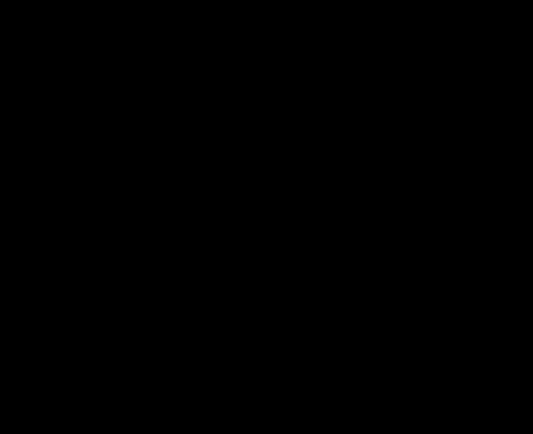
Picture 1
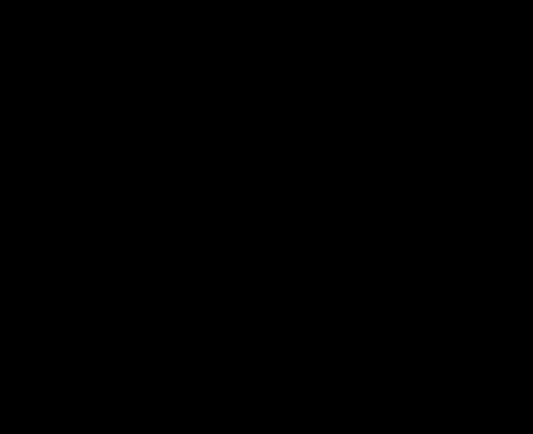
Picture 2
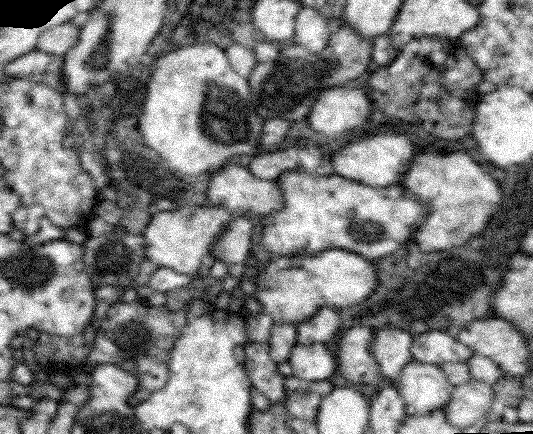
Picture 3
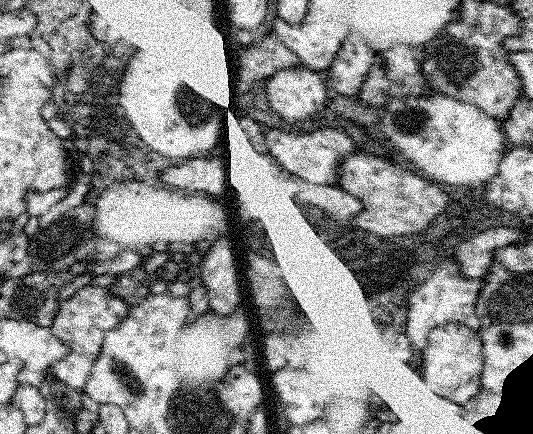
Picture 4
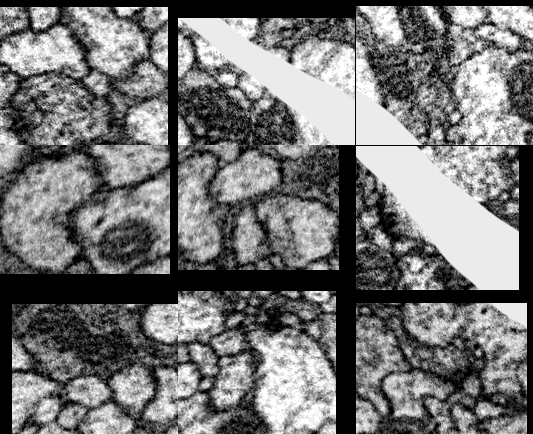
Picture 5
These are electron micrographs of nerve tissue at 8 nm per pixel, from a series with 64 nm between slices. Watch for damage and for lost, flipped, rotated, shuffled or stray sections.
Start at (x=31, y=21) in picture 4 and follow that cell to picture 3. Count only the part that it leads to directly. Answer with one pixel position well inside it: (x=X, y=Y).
(x=58, y=42)

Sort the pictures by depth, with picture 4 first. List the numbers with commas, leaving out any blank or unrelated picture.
4, 5, 3

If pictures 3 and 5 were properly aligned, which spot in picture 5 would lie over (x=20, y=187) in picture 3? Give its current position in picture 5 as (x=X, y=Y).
(x=488, y=154)

